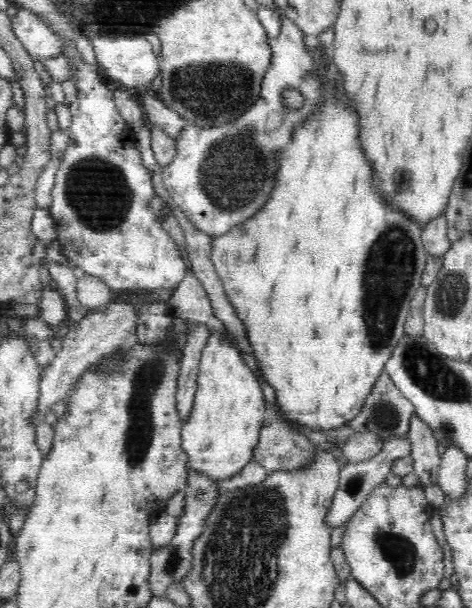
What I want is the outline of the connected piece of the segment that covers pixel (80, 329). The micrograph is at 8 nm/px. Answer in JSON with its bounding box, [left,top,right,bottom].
[30,302,136,426]

